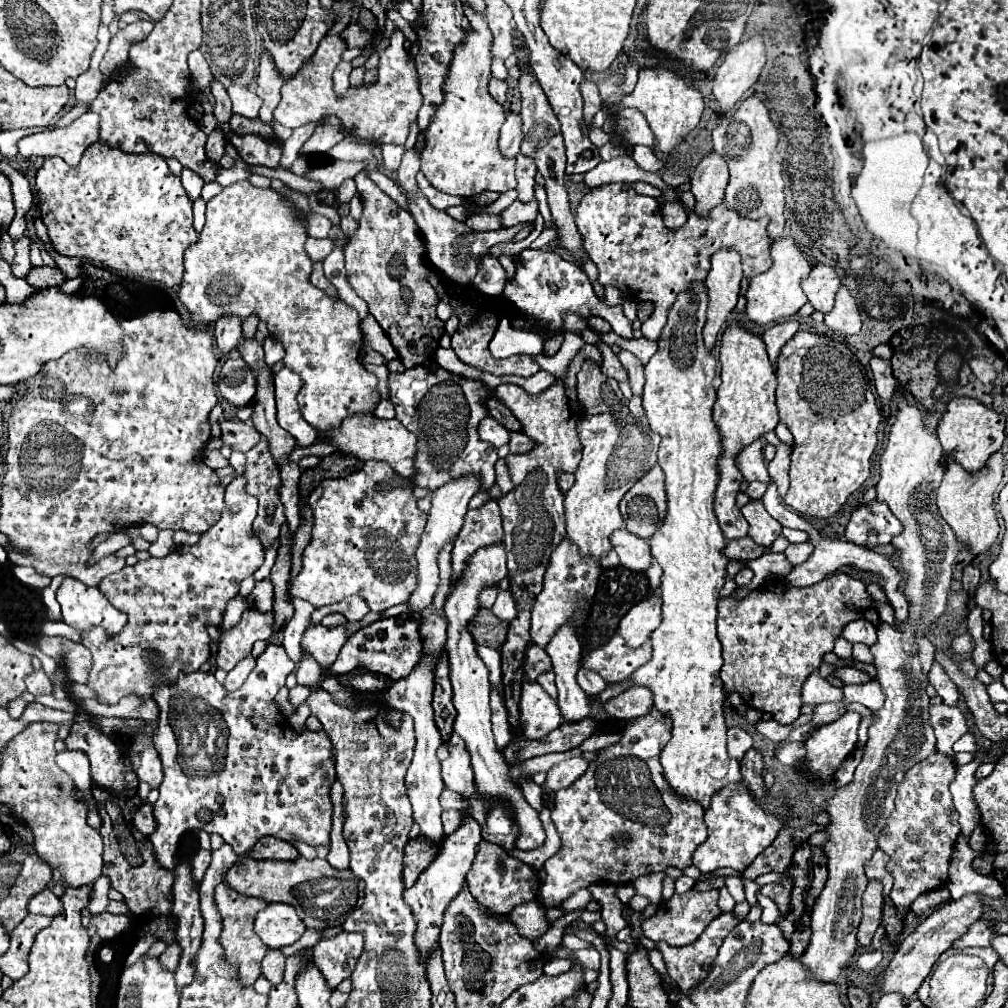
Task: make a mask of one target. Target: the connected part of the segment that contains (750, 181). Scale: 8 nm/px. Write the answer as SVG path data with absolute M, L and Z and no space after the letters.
M748 97L742 101L734 113L724 117L724 121L712 133L714 151L720 153L730 171L724 205L742 217L770 217L768 235L772 241L784 237L784 165L776 151L778 129L772 123L768 109L758 97Z

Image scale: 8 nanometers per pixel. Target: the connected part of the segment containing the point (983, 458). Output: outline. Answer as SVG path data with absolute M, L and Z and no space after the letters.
M958 397L948 403L948 411L938 425L938 439L942 447L948 451L950 459L960 463L968 473L978 473L988 463L992 453L1002 449L1004 421L1004 415L984 407L976 399Z

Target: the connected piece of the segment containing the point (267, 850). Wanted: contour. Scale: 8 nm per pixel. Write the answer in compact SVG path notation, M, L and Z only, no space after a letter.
M262 837L254 849L250 851L250 857L254 859L284 859L284 861L294 861L300 857L298 849L292 843L280 841L276 837Z

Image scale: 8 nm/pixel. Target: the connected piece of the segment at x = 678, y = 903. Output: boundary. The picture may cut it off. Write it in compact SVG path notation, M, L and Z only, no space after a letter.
M690 889L686 893L674 893L668 901L662 901L658 905L656 915L642 921L642 931L652 941L666 941L668 945L682 947L698 939L700 933L706 929L706 925L720 913L722 911L718 907L718 889L710 889L706 893L696 893L696 889Z

